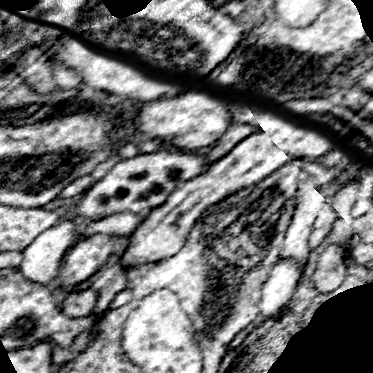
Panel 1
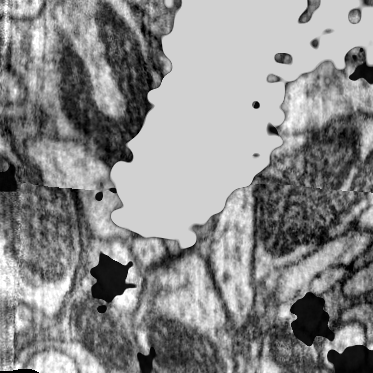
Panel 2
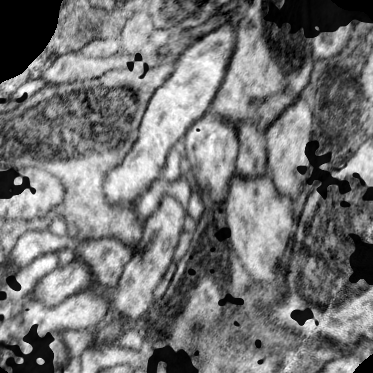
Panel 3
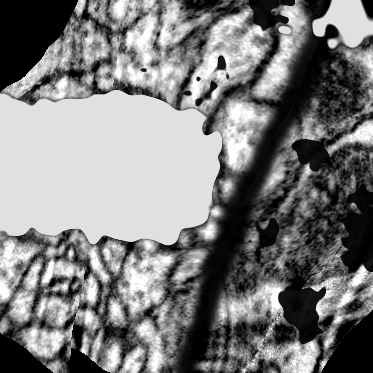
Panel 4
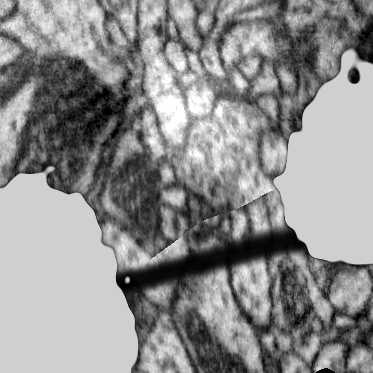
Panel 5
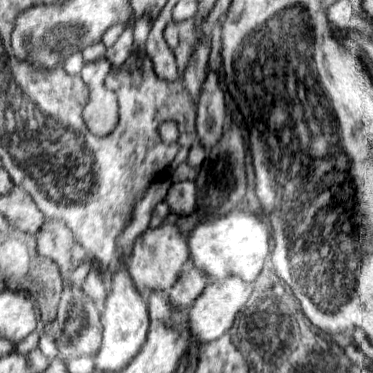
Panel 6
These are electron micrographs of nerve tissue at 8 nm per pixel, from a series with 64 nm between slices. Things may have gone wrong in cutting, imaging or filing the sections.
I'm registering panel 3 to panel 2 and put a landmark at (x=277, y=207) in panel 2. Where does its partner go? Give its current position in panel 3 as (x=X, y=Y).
(x=121, y=116)

